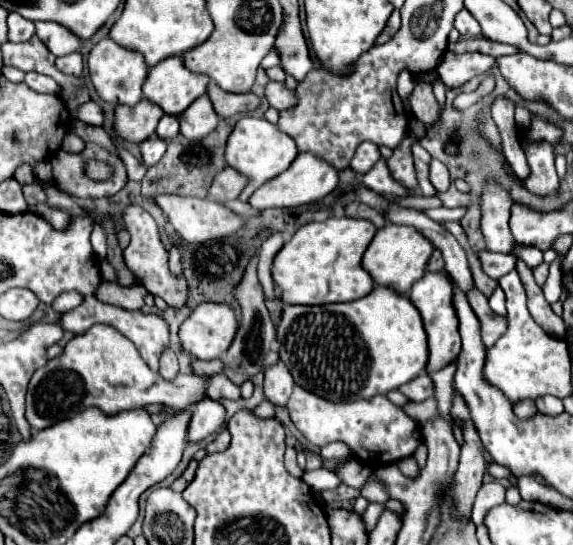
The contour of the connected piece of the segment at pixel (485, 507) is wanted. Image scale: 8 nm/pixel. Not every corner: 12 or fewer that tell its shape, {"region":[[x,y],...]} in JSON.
{"region":[[497,481],[481,485],[473,503],[473,523],[481,525],[487,511],[505,501]]}

